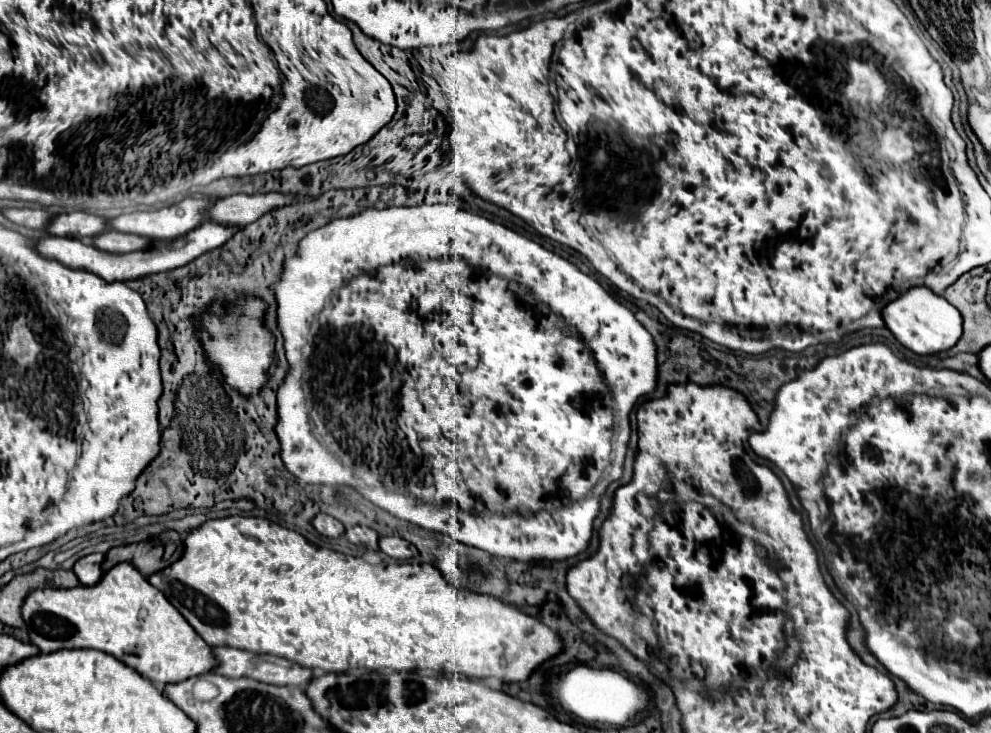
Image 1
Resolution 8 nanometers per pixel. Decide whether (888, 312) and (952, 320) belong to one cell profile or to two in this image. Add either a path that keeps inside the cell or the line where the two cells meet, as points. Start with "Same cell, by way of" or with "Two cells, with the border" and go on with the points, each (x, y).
Same cell, by way of (896, 315), (911, 311)

